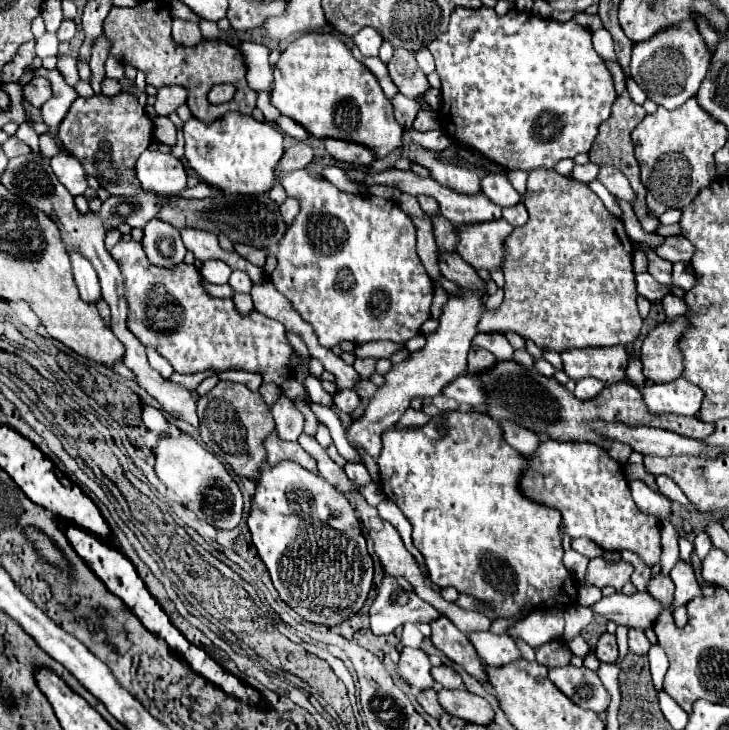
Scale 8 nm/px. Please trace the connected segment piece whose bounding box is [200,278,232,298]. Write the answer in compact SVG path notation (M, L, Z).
M200 278L200 280L202 280L204 290L206 290L210 296L214 296L214 298L230 298L230 296L232 296L232 288L230 288L228 284L224 284L224 286L216 286L216 284L206 282L204 278Z

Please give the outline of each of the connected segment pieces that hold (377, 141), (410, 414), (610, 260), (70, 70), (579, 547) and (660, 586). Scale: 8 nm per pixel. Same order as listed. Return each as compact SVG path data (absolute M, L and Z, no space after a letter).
M304 34L286 46L274 66L272 104L280 114L304 126L314 138L338 138L362 144L374 152L376 160L402 150L402 158L424 166L438 184L462 194L480 192L480 174L476 170L456 166L420 144L406 144L402 140L404 130L396 122L392 102L384 96L376 76L352 56L336 34Z
M408 408L402 418L396 422L396 428L416 428L416 426L424 426L430 420L430 416L426 416L422 410L412 410Z
M532 170L528 172L528 190L526 190L526 210L530 214L528 222L520 228L514 228L514 234L508 236L506 242L506 262L504 262L504 278L506 278L506 286L504 286L504 302L496 312L484 310L484 318L480 320L480 332L492 332L492 330L510 330L520 334L526 340L532 340L538 348L542 350L554 350L554 352L562 352L562 350L572 350L572 348L602 348L602 346L628 346L632 344L642 328L642 318L638 314L636 308L636 280L634 280L634 270L632 270L632 242L624 232L624 224L620 218L612 216L606 206L602 204L602 200L598 196L594 196L594 192L582 184L576 182L568 176L560 176L554 170Z
M58 54L56 70L62 72L64 80L66 80L70 86L74 86L74 84L80 80L78 70L76 70L76 58L72 58L72 56L60 56L60 54Z
M572 540L572 548L576 552L580 552L580 554L588 556L588 558L594 558L594 556L602 556L604 554L602 548L596 542L592 542L592 540Z
M656 574L648 582L648 594L652 594L656 600L664 602L670 608L674 602L674 582L670 580L670 576Z

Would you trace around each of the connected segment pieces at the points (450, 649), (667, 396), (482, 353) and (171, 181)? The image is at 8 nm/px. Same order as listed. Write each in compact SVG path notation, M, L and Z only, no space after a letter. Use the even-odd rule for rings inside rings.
M438 616L436 620L432 620L430 628L432 628L432 636L430 636L432 644L438 650L442 650L452 662L460 664L478 682L482 684L488 682L484 664L464 632L460 632L446 616Z
M676 378L666 384L652 384L642 390L644 404L652 416L682 414L696 416L702 404L702 390L686 378Z
M482 348L470 350L470 354L468 354L468 374L484 374L490 368L494 368L496 362L498 362L496 356L488 350L482 350Z
M146 150L136 162L136 178L140 188L154 194L178 194L186 188L186 170L172 154Z

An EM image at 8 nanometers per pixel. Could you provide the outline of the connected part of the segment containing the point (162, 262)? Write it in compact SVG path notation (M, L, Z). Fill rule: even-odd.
M152 218L144 226L142 246L148 260L154 266L164 266L164 268L180 264L186 254L186 248L180 242L180 232L158 218Z

